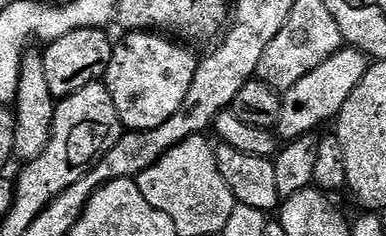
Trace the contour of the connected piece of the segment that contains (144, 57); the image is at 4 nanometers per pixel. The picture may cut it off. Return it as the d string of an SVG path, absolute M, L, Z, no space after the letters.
M131 31L126 36L123 42L115 45L115 54L111 57L105 78L107 90L113 99L113 107L117 107L117 115L124 130L138 131L161 127L161 123L165 123L165 119L170 119L172 115L177 115L177 107L185 103L185 95L189 95L189 87L193 87L193 75L197 71L200 58L194 57L187 50L190 48L186 44L155 31Z

